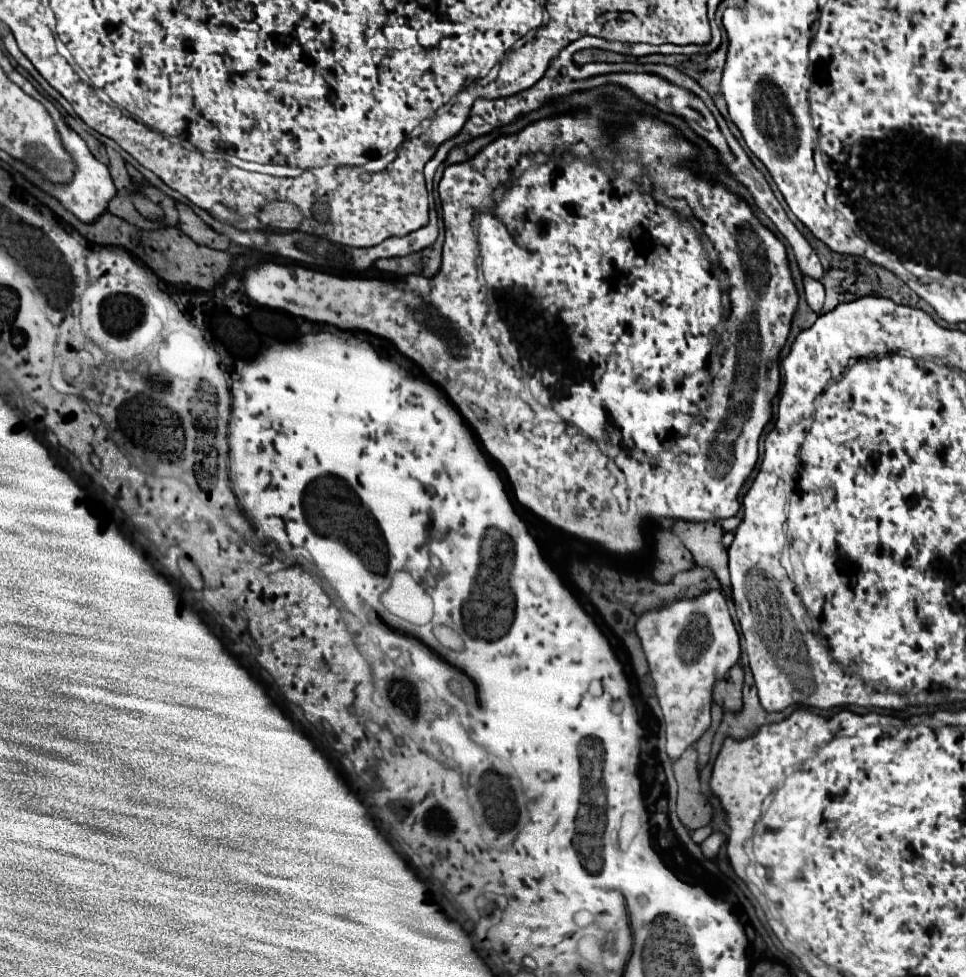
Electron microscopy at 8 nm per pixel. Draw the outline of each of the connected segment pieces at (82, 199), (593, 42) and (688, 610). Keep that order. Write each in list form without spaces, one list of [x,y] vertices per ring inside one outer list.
[[[41,95],[41,99],[37,99],[37,101],[43,103],[45,109],[49,111],[49,115],[53,117],[55,127],[59,127],[63,145],[67,145],[65,149],[67,149],[67,151],[71,153],[71,157],[75,157],[75,161],[77,161],[77,171],[75,171],[75,177],[73,177],[73,181],[71,181],[69,185],[55,185],[55,187],[49,185],[49,189],[45,189],[45,191],[47,191],[51,197],[55,197],[55,199],[57,199],[69,213],[73,213],[79,221],[83,221],[83,223],[87,223],[87,225],[93,225],[93,223],[107,211],[109,201],[117,197],[117,189],[115,189],[115,185],[113,185],[113,179],[111,179],[111,175],[109,175],[109,169],[93,157],[93,153],[87,149],[85,141],[63,121],[61,113],[57,111],[57,107],[55,107],[51,101],[47,101],[43,95]]]
[[[583,37],[583,39],[577,39],[571,43],[571,49],[573,53],[581,51],[581,49],[605,49],[601,39],[595,39],[595,37]]]
[[[707,591],[701,597],[683,597],[659,609],[651,609],[635,623],[649,671],[655,683],[655,695],[665,715],[667,755],[679,759],[711,723],[711,687],[737,663],[739,635],[731,621],[721,591]]]

